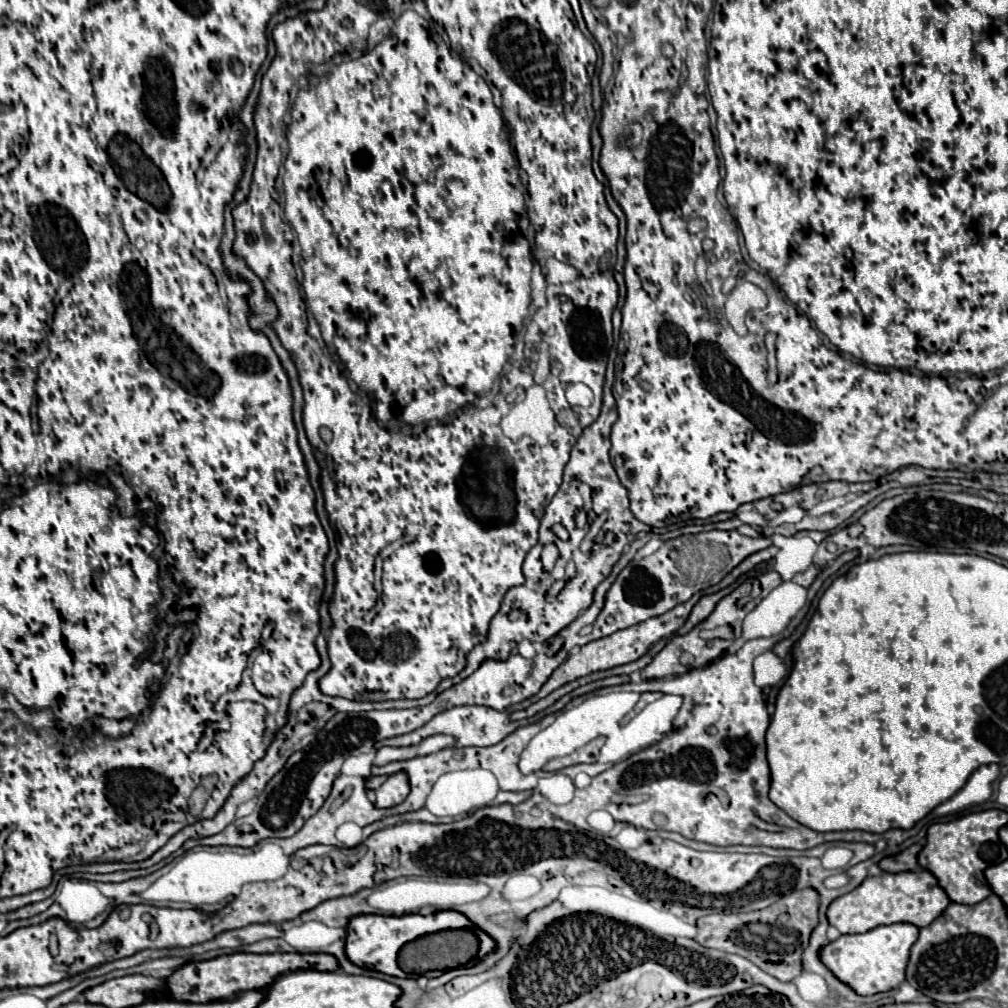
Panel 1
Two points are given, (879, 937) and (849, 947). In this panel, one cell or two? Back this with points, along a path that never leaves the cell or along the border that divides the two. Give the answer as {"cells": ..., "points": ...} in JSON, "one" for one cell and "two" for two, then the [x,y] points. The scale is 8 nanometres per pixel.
{"cells":"one","points":[[856,948]]}

